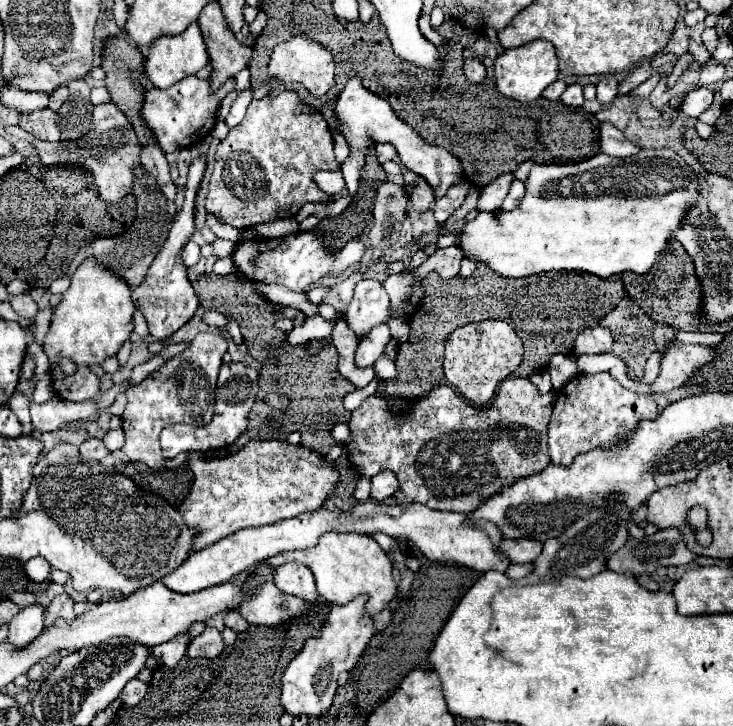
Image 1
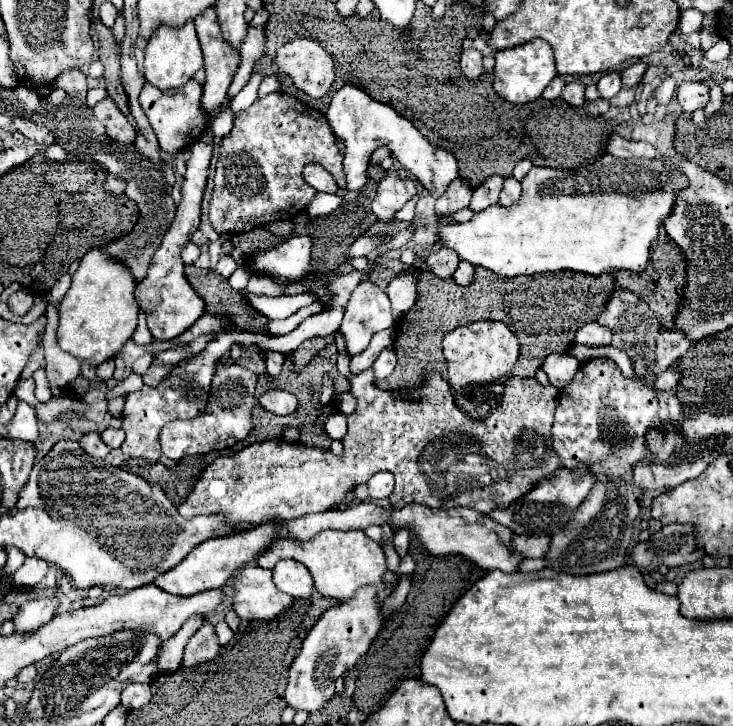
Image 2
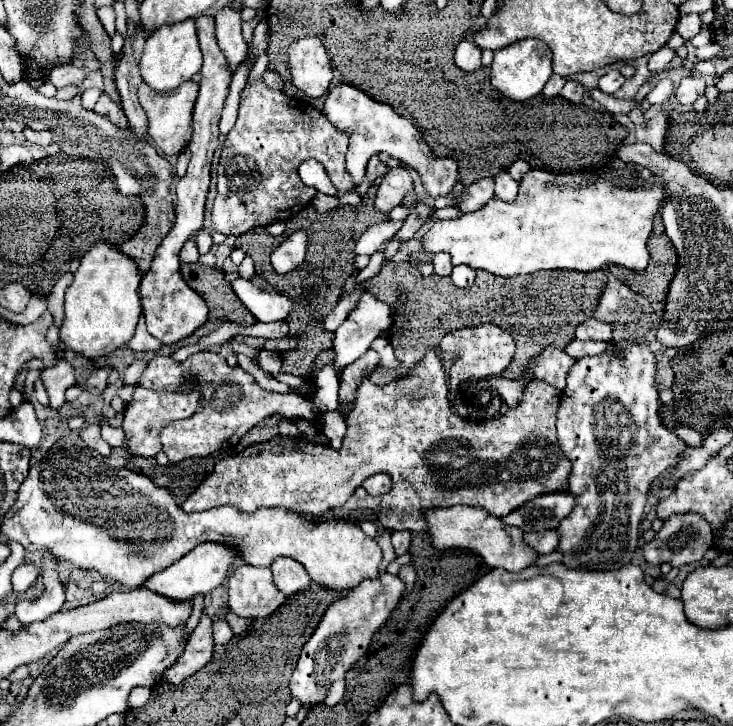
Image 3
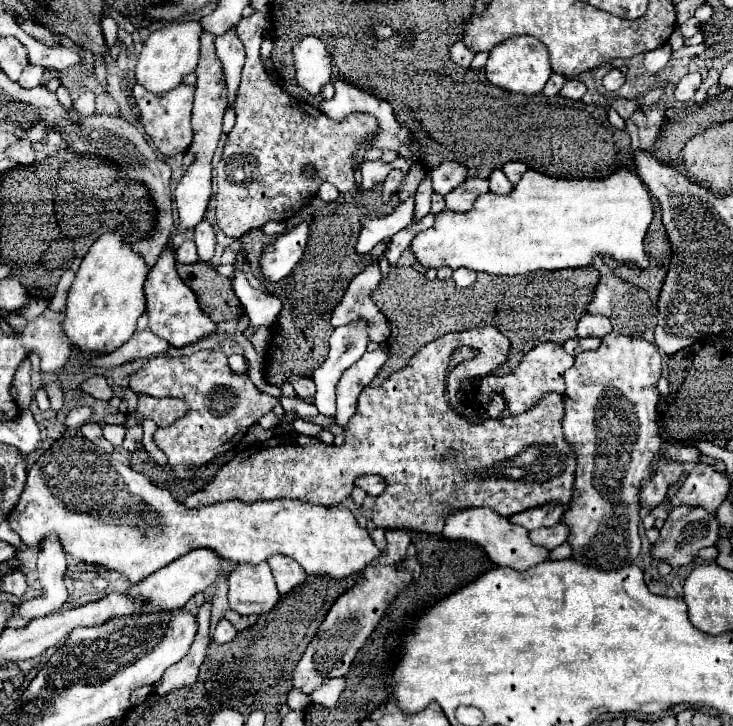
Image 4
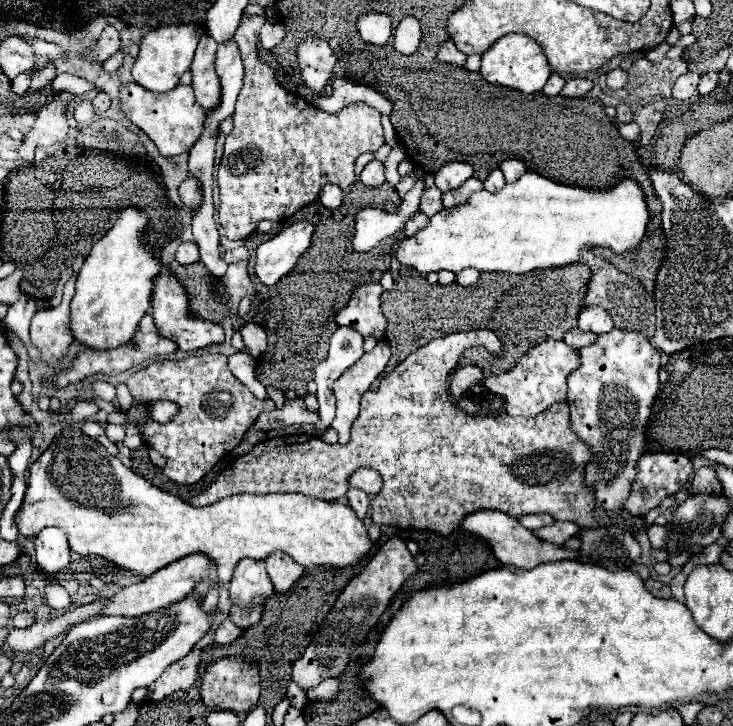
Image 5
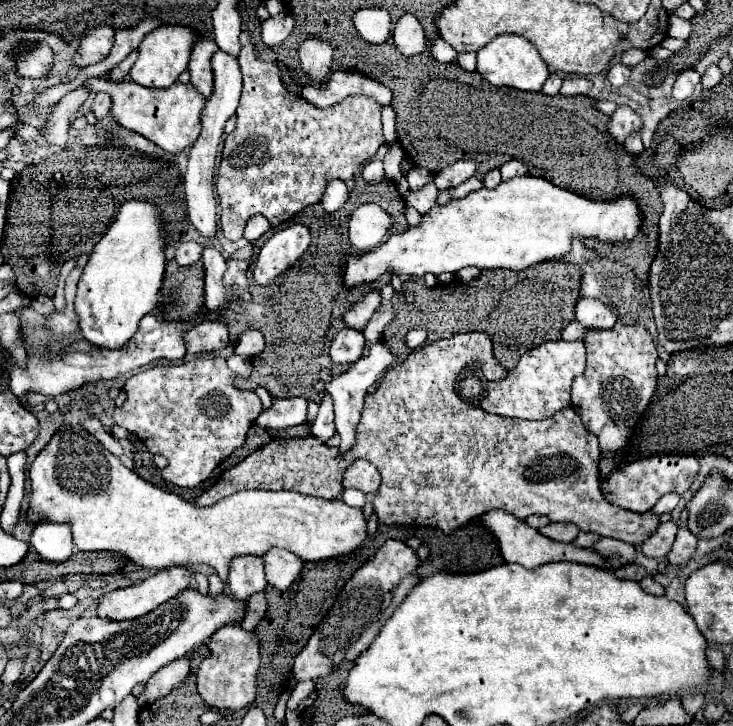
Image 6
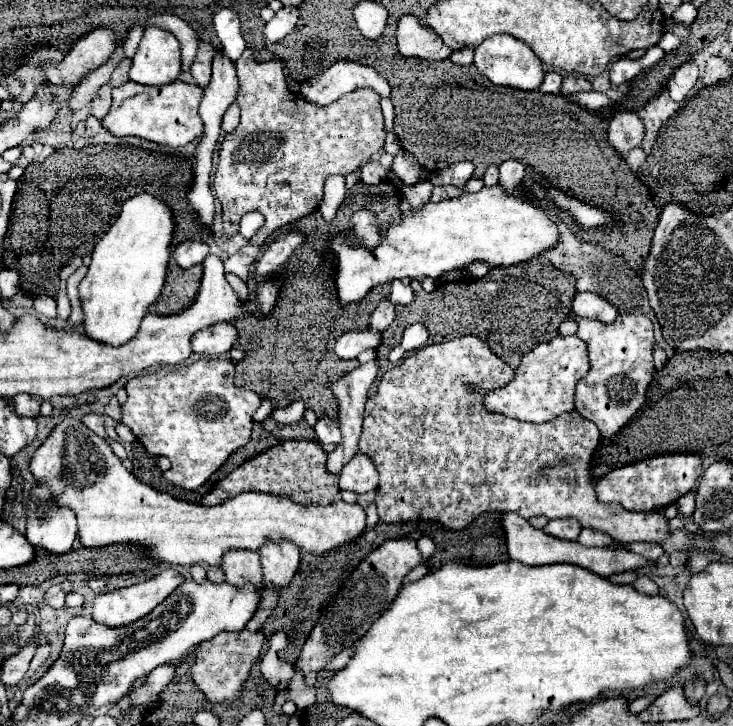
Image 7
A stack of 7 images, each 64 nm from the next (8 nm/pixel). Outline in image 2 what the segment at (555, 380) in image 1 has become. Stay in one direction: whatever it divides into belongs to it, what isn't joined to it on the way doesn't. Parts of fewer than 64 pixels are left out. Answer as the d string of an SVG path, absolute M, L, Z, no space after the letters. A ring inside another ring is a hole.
M552 354L542 364L542 370L548 374L550 384L560 390L572 382L576 368L580 368L580 362L570 354Z

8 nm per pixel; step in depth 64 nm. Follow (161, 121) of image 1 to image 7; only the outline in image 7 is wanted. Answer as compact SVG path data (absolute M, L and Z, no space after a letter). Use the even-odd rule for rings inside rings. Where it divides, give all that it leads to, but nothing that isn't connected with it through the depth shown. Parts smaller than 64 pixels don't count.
M128 80L126 84L112 88L112 106L110 106L110 112L104 116L102 124L114 136L140 136L144 140L152 140L162 146L180 148L200 138L202 134L204 124L198 116L202 92L204 90L200 86L186 84L180 80L160 88L140 86Z

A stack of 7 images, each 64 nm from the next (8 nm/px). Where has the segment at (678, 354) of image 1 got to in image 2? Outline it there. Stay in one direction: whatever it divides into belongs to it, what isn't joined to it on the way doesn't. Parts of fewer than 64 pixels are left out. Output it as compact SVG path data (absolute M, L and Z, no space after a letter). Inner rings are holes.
M676 360L656 382L654 388L656 390L672 390L680 384L680 360Z

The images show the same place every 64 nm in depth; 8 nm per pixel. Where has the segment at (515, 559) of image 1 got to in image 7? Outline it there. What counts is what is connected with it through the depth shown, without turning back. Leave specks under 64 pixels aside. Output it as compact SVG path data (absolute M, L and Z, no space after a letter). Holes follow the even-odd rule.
M550 520L542 532L548 532L550 536L556 536L560 540L576 540L580 534L582 526L576 520Z

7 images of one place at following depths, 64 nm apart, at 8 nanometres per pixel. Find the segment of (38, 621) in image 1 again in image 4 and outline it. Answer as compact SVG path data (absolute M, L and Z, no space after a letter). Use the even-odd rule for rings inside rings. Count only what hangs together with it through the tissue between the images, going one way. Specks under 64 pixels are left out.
M48 536L40 544L38 552L38 580L44 594L36 600L24 600L18 604L18 616L26 620L42 618L54 614L66 606L66 586L64 586L64 570L66 570L66 554L58 544L56 536Z

